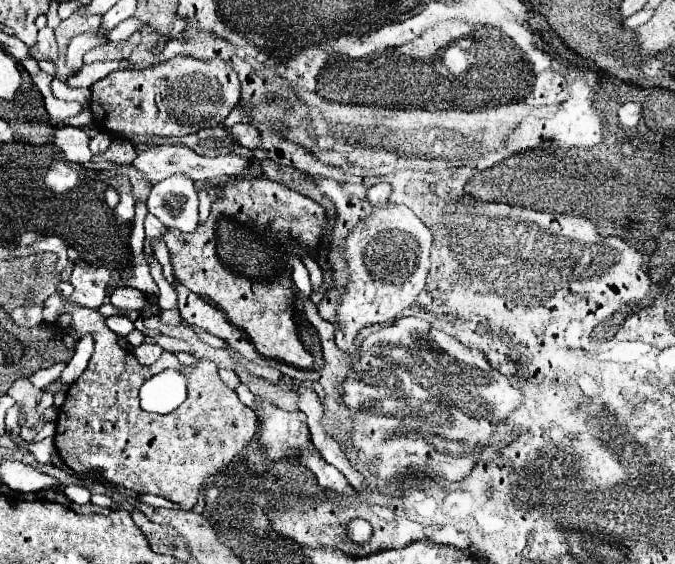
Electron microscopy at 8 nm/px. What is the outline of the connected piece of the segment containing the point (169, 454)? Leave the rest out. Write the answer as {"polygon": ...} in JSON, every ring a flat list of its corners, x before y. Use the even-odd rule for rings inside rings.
{"polygon":[[69,302,65,314,71,316,73,320,71,326,79,332,79,336,93,334,95,352,85,372,71,384,67,398,61,406,57,420,57,434,55,434,55,446,59,450,59,456,77,474,99,472,99,476,111,484,129,488,137,494,155,494,167,498,173,504,183,506,185,510,191,510,199,498,201,478,205,474,217,472,223,466,227,466,255,436,257,432,255,412,247,408,237,398,235,390,231,390,219,378,217,366,209,358,199,358,197,364,185,366,175,358,173,352,165,352,155,364,141,366,133,352,119,346,115,332,111,332,105,326,105,318,97,310,85,306,73,306],[165,368,173,368,183,376,187,376,187,400,175,412,165,416,143,412,139,408,139,388,147,378,151,378,157,372,163,372]]}

